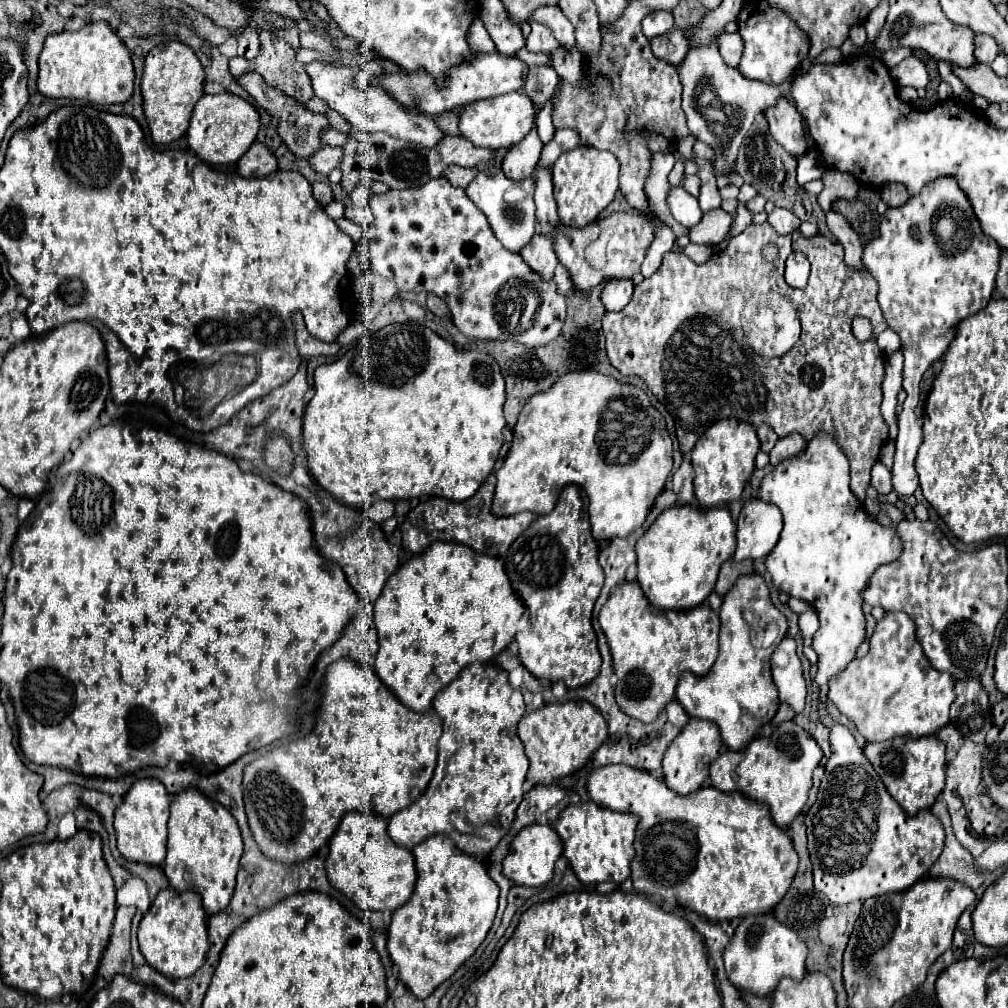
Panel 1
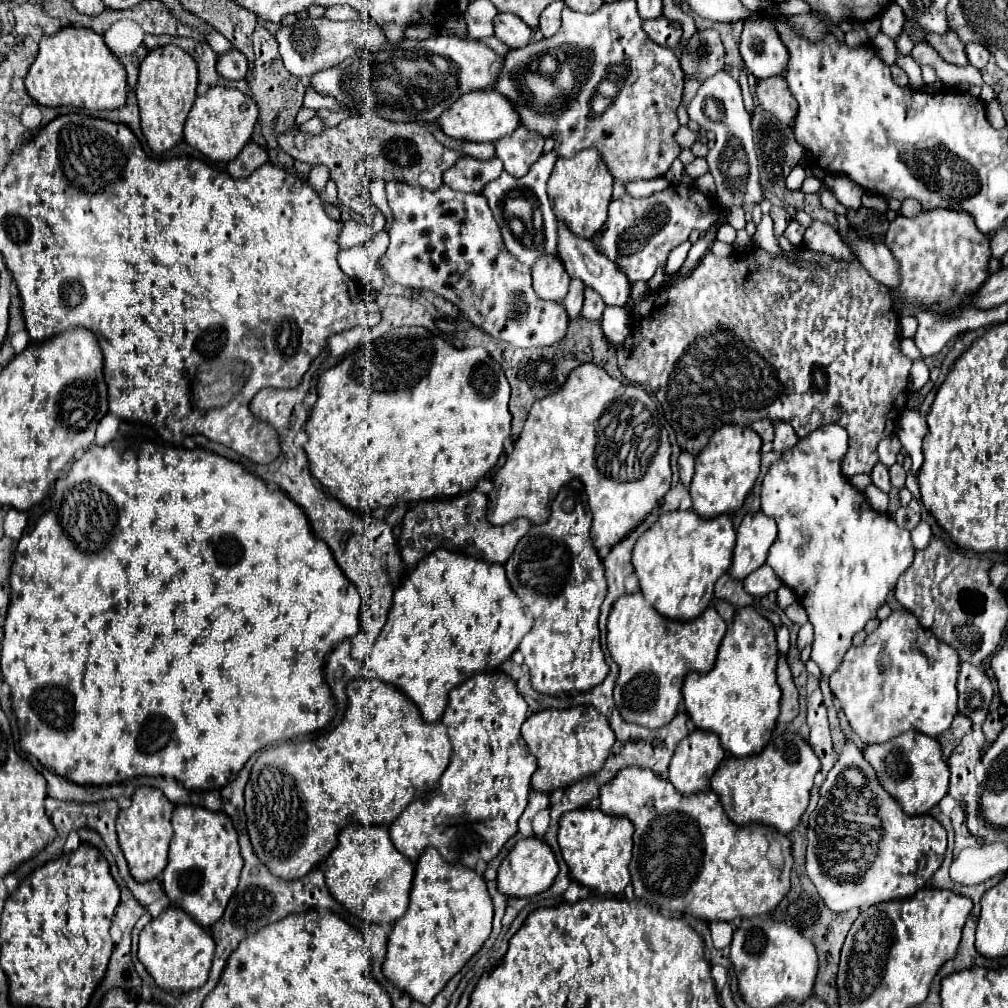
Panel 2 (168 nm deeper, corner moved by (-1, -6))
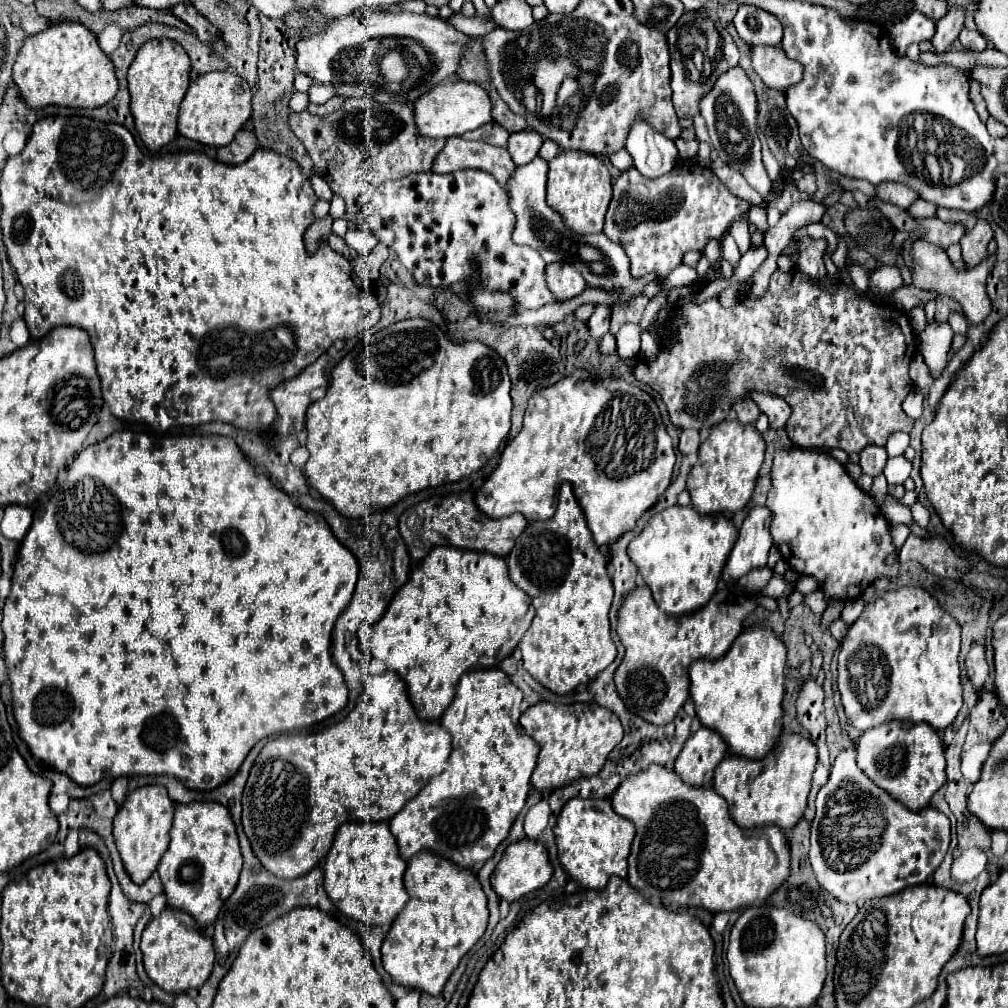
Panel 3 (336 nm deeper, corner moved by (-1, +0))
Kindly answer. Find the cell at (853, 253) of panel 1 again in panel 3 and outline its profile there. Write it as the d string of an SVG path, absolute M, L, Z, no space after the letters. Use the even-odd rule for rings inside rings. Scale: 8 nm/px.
M916 243L914 249L910 251L914 267L912 267L912 285L918 289L934 289L940 295L950 295L954 297L962 309L964 315L970 319L972 325L984 321L984 317L990 313L990 299L986 297L986 279L994 269L994 261L992 259L984 259L980 265L966 269L962 273L952 269L952 263L948 261L946 251L936 251L936 247L928 247L926 243Z

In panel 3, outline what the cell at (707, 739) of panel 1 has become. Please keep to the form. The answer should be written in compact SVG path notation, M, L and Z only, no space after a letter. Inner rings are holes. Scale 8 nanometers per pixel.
M700 727L688 737L684 749L680 751L674 771L686 785L704 787L712 783L716 765L724 759L728 745L724 737L708 727Z

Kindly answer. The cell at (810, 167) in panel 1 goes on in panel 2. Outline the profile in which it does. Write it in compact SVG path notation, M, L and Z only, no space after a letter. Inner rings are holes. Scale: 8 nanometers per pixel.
M798 165L796 169L792 169L790 177L786 177L786 187L788 187L790 191L794 191L794 189L800 189L800 185L802 185L804 177L806 177L806 173L804 173L804 169Z

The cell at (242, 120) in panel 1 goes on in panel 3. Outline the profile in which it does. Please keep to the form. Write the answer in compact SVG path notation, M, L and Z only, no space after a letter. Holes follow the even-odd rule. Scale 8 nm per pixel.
M214 71L208 75L200 75L180 103L178 115L178 131L180 135L194 139L198 143L210 147L224 147L232 143L236 133L246 125L252 115L252 89L250 85L240 79L234 71Z

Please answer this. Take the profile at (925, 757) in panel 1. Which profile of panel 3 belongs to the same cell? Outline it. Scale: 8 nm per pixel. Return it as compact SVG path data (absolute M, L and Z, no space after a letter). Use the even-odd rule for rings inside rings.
M888 721L872 731L866 731L858 739L856 749L860 769L910 811L920 811L928 805L930 797L946 783L944 745L928 723Z

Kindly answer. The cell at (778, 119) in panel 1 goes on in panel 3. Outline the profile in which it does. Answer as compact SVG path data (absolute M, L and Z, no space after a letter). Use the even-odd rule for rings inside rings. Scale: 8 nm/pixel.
M752 47L752 65L764 85L780 93L786 93L802 79L802 67L792 63L782 47Z

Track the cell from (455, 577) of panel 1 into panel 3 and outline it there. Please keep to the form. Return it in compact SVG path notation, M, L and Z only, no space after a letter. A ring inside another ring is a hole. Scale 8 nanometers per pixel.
M448 545L436 546L410 573L408 583L396 593L382 619L374 625L370 649L372 657L384 661L390 671L406 681L416 715L424 721L436 721L452 701L460 675L470 669L498 667L500 661L516 649L532 617L532 603L528 595L510 581L504 557L484 555L480 551L460 551Z

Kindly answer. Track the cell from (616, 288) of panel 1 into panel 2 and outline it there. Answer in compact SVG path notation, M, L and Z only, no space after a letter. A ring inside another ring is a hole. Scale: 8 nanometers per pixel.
M558 223L558 237L560 237L560 257L562 263L566 267L566 271L572 277L582 279L588 287L592 287L596 293L602 295L606 305L616 305L616 307L626 307L628 297L630 297L630 283L624 277L624 273L618 269L618 265L614 261L608 261L608 257L604 257L602 253L598 253L592 245L592 241L588 239L580 239L576 235L572 235L568 231L568 227L564 223Z

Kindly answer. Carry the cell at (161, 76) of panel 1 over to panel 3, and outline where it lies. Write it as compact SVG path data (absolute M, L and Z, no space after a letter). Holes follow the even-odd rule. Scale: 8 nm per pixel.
M154 39L140 47L130 69L128 69L128 87L132 95L132 115L136 123L136 131L144 145L150 151L158 151L176 139L176 121L178 107L190 87L190 57L172 39Z

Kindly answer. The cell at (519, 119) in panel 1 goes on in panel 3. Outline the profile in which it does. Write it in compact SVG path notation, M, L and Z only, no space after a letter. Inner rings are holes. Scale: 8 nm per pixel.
M452 81L430 89L414 103L414 117L420 133L430 137L456 137L492 121L492 99L484 87L470 81Z

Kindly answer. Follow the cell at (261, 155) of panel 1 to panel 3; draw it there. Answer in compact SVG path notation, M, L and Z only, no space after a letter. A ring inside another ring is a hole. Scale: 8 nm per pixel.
M242 129L236 133L236 139L228 147L218 149L218 159L228 165L238 165L244 163L256 149L258 149L256 135L252 131Z

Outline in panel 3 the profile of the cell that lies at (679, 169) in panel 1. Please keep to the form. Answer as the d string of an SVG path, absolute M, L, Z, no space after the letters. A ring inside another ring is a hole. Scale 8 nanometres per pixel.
M680 138L675 142L679 156L682 159L693 157L697 154L699 142L694 139L691 141L685 141Z

